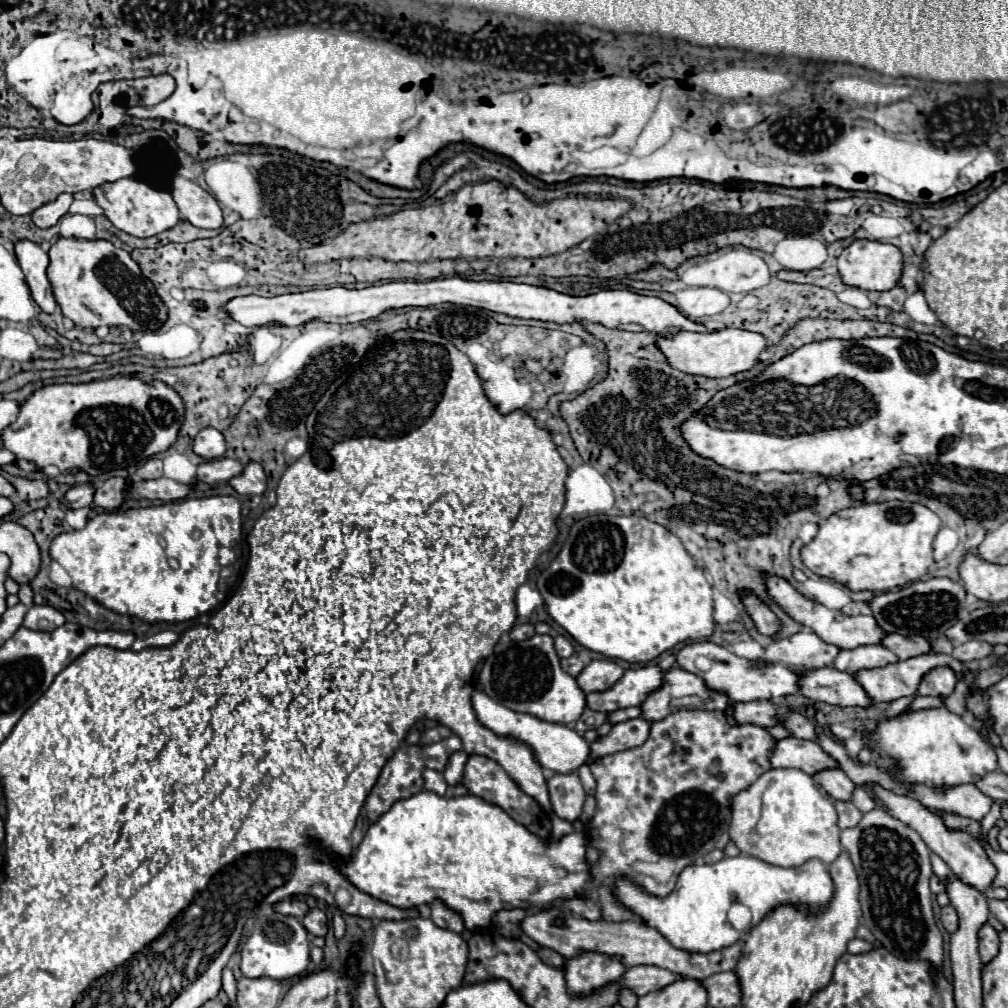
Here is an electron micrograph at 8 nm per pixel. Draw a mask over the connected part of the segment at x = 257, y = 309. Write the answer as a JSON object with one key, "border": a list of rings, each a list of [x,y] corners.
{"border":[[[459,276],[453,278],[437,278],[427,282],[385,282],[377,286],[369,286],[363,290],[349,290],[343,286],[325,288],[325,290],[307,290],[297,294],[283,294],[273,298],[263,296],[239,296],[227,302],[225,310],[231,314],[231,318],[243,326],[255,326],[255,324],[267,324],[275,322],[281,326],[299,326],[311,320],[323,320],[323,322],[337,322],[337,324],[357,324],[365,320],[373,320],[381,316],[387,310],[399,310],[399,308],[429,308],[435,304],[463,304],[473,306],[481,310],[491,312],[503,312],[507,316],[517,318],[533,318],[541,322],[557,322],[567,324],[575,320],[587,320],[597,322],[607,328],[619,328],[629,332],[651,332],[651,334],[675,334],[681,330],[693,330],[703,332],[705,328],[701,324],[691,322],[689,318],[681,316],[679,310],[661,298],[653,296],[641,296],[629,290],[601,290],[591,296],[573,298],[549,288],[537,288],[527,284],[515,284],[515,282],[473,282],[463,280]]]}

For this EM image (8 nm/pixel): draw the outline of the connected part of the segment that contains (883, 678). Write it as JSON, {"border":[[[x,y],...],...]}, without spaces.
{"border":[[[923,654],[923,656],[917,656],[917,658],[909,658],[905,662],[895,662],[895,664],[887,664],[883,668],[873,668],[873,670],[861,670],[857,674],[853,674],[857,678],[857,682],[865,688],[865,692],[877,700],[877,702],[895,702],[903,696],[915,696],[917,690],[919,690],[919,680],[923,680],[923,676],[927,672],[931,672],[931,668],[937,668],[937,666],[945,666],[945,668],[951,668],[955,672],[957,678],[961,678],[965,672],[967,672],[967,666],[963,666],[963,662],[955,660],[953,656],[949,654]]]}

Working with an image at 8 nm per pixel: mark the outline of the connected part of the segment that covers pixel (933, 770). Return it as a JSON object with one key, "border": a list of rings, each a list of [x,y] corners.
{"border":[[[945,708],[903,712],[893,720],[879,720],[877,732],[869,736],[869,746],[899,762],[901,772],[891,772],[893,778],[919,782],[929,788],[965,784],[997,770],[997,754],[991,742],[981,732],[967,726],[961,716],[951,714]]]}

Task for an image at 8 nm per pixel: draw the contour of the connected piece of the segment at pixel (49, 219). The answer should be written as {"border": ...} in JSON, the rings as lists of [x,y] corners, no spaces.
{"border":[[[61,194],[55,202],[49,202],[49,204],[41,206],[41,208],[37,208],[31,214],[31,218],[39,228],[51,228],[69,212],[71,202],[73,202],[71,194]]]}

